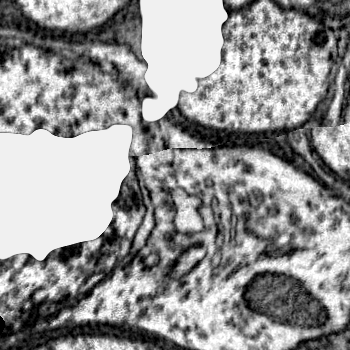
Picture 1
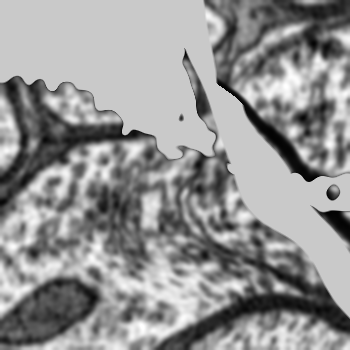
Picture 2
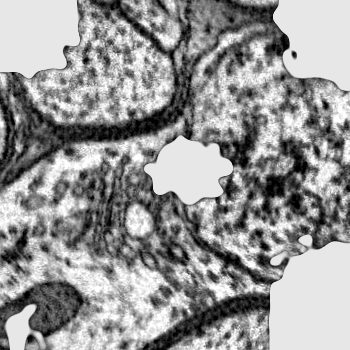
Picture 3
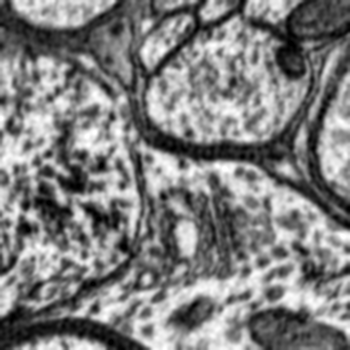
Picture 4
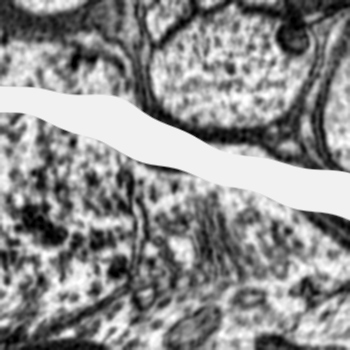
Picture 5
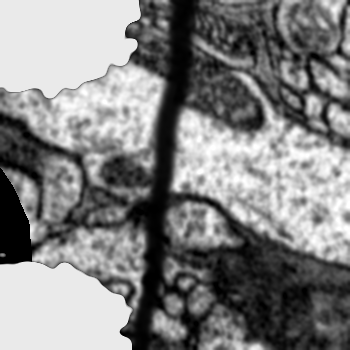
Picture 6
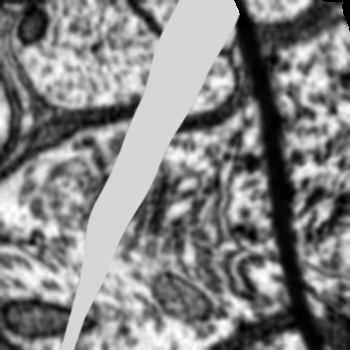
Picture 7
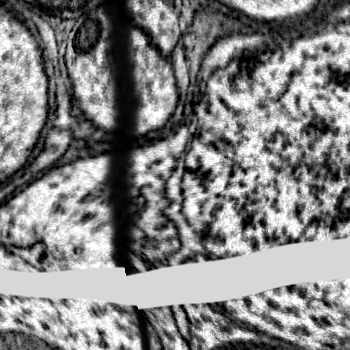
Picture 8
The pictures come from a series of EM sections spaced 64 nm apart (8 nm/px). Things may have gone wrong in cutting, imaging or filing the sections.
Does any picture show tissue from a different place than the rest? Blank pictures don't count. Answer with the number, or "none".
6

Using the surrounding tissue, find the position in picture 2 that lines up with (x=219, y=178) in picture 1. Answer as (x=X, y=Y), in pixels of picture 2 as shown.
(x=126, y=170)

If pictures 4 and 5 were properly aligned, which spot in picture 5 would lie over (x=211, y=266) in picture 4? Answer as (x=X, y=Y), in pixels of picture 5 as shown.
(x=208, y=279)

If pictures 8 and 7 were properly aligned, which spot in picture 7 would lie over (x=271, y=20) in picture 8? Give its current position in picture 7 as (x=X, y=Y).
(x=274, y=26)

